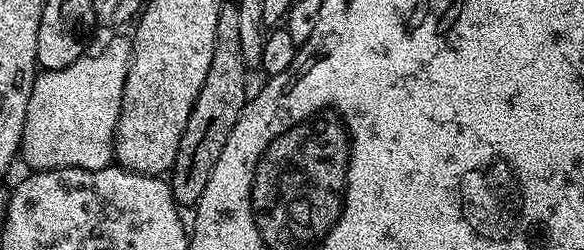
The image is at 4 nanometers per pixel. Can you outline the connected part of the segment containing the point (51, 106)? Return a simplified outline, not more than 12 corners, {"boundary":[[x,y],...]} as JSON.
{"boundary":[[130,42],[36,74],[21,159],[112,166]]}

